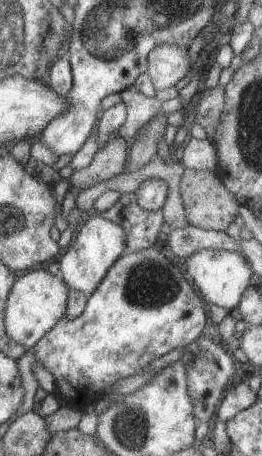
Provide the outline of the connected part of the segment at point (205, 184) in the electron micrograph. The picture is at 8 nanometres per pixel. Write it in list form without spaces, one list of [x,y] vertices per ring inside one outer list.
[[[185,168],[181,179],[181,196],[190,224],[205,230],[226,231],[239,213],[240,204],[234,194],[222,183],[216,170],[198,171]]]

